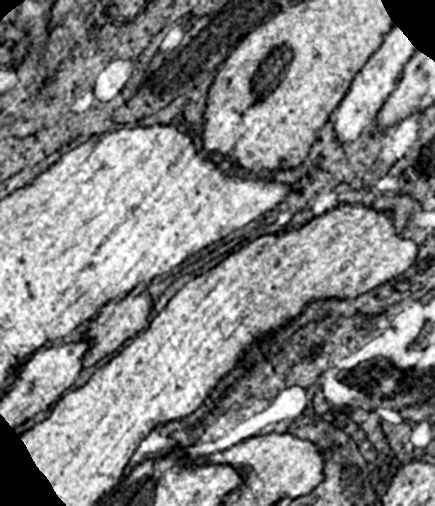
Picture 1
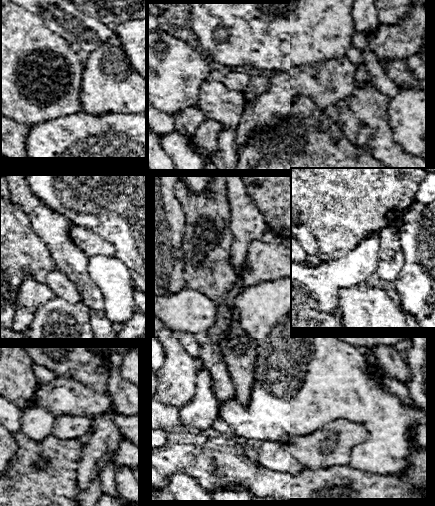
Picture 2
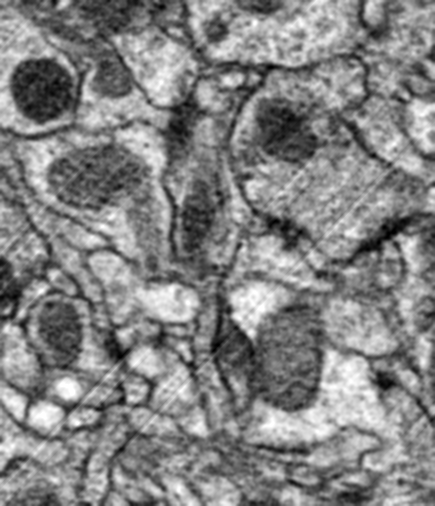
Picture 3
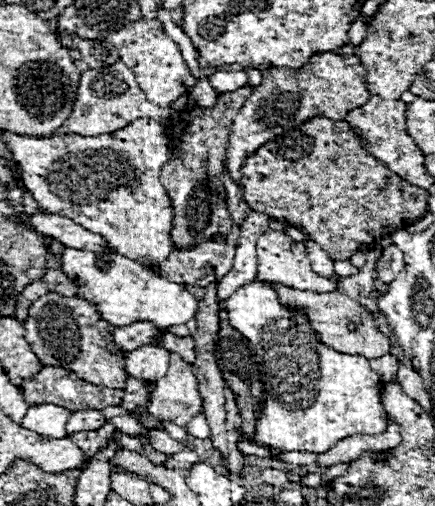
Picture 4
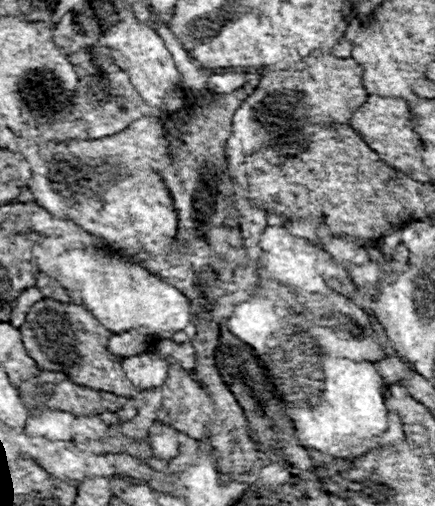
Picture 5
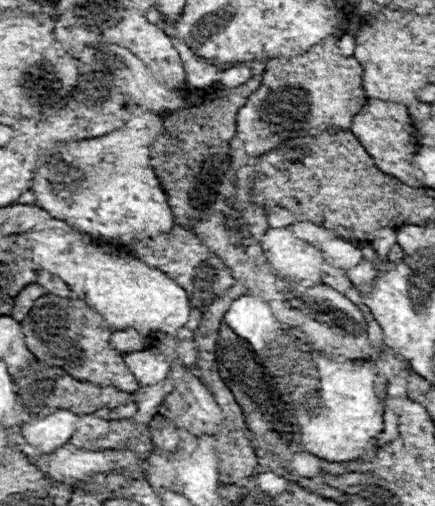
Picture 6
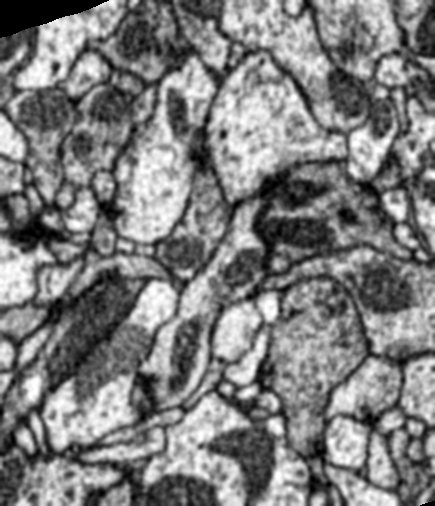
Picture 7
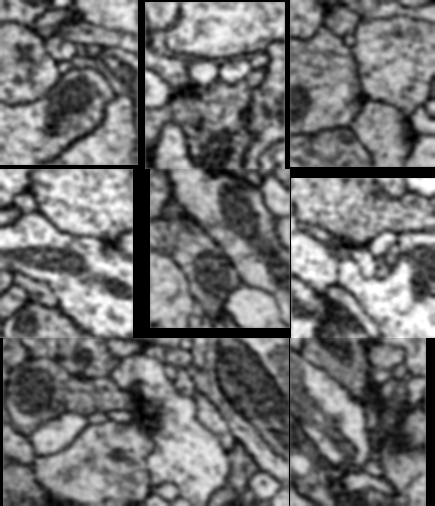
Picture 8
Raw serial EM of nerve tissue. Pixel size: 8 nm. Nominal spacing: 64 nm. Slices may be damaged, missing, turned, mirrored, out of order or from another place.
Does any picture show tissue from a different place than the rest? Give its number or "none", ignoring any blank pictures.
1

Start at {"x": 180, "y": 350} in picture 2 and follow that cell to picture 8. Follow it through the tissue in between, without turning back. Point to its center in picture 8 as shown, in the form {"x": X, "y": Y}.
{"x": 207, "y": 415}

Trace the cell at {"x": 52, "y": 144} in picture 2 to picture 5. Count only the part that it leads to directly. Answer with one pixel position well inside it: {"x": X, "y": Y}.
{"x": 114, "y": 186}

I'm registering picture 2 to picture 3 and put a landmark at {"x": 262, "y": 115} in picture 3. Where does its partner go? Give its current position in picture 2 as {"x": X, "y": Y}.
{"x": 266, "y": 118}

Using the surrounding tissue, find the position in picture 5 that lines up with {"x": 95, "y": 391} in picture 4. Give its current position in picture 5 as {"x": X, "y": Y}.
{"x": 95, "y": 396}

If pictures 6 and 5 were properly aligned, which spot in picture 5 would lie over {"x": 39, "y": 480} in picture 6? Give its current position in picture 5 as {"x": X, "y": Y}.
{"x": 44, "y": 481}

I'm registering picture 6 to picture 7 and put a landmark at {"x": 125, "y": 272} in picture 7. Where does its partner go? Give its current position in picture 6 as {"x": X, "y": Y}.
{"x": 212, "y": 343}

